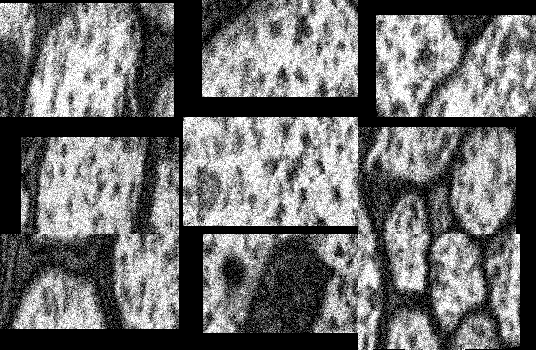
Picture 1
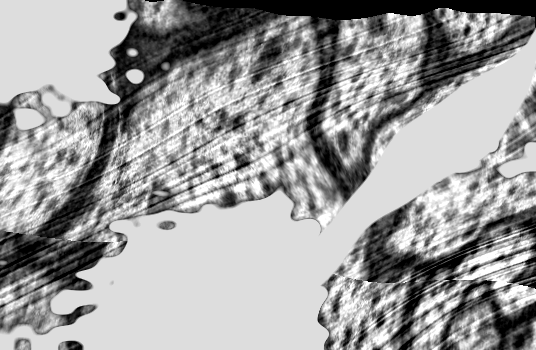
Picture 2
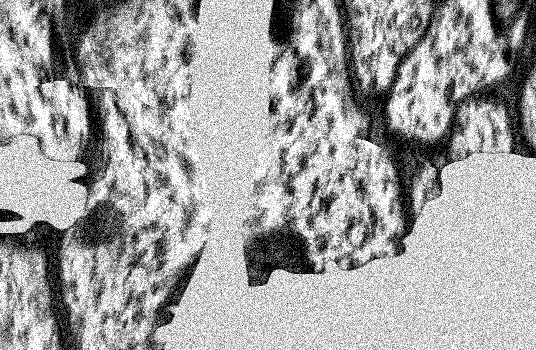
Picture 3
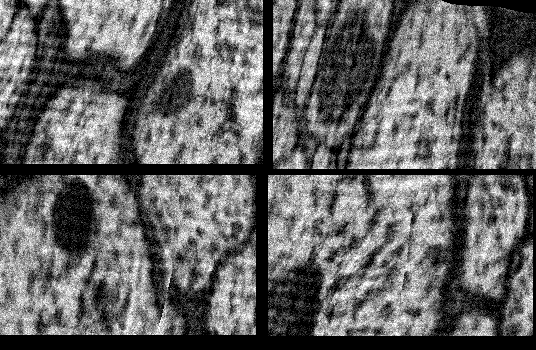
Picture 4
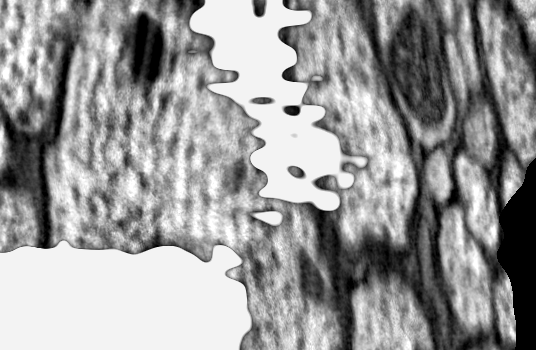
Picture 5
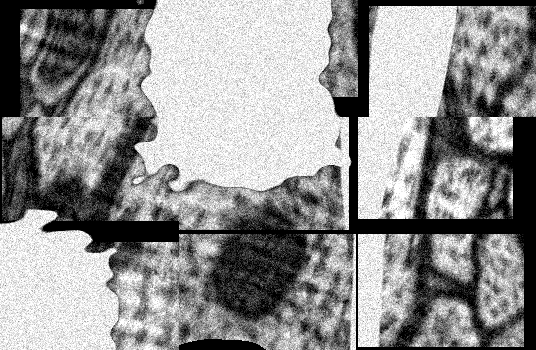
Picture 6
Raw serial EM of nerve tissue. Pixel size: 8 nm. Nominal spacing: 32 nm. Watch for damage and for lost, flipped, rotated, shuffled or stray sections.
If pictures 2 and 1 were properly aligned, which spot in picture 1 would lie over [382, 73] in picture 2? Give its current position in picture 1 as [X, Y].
[412, 30]

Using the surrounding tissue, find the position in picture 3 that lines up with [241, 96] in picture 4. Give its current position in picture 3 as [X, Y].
[167, 221]

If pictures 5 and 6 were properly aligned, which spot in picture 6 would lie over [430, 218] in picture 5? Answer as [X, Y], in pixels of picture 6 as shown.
[16, 158]

